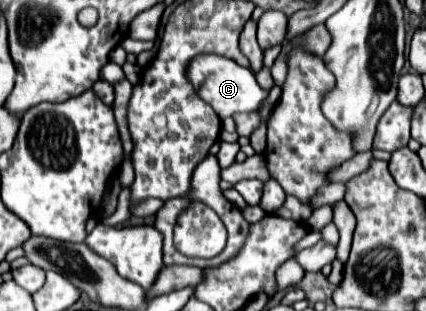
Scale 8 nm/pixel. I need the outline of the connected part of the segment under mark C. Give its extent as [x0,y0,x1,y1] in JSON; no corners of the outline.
[187,53,267,119]

